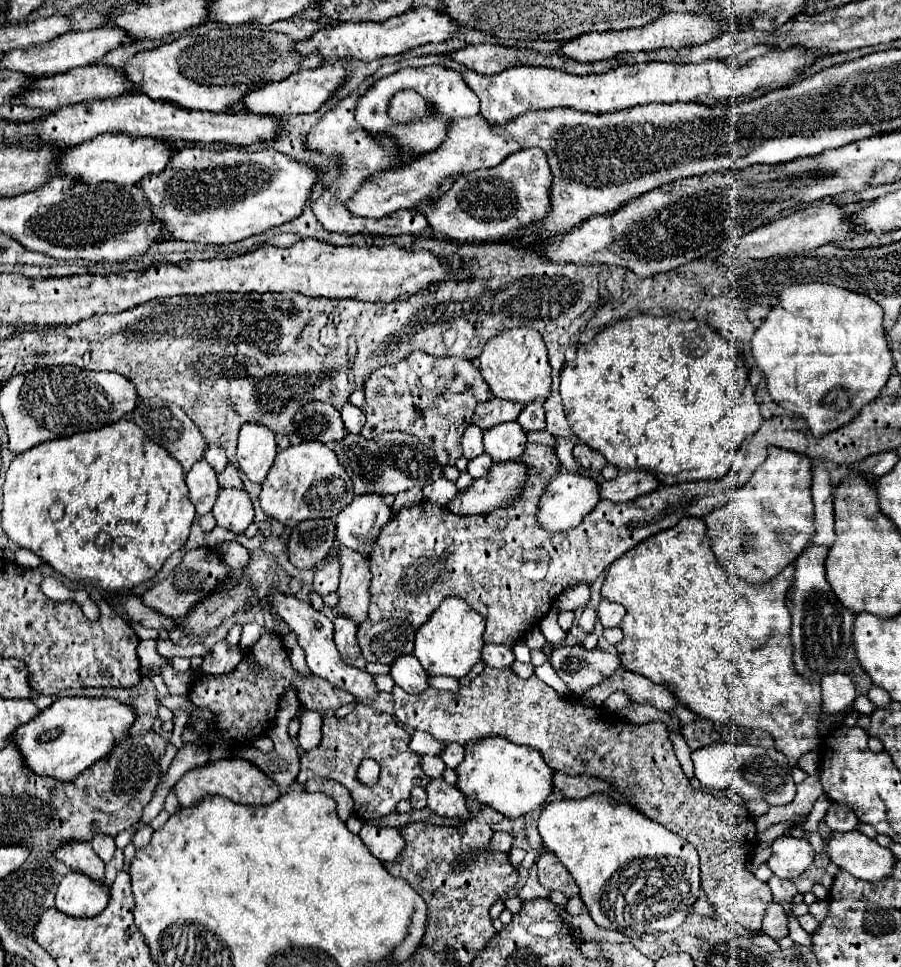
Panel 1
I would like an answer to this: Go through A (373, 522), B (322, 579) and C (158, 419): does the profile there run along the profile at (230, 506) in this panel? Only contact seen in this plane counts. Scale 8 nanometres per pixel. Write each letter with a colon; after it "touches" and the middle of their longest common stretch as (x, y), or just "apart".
A: apart
B: apart
C: apart

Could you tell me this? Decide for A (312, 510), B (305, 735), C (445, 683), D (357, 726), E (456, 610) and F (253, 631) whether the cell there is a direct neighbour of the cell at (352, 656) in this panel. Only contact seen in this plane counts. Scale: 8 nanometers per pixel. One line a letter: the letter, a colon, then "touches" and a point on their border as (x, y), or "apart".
A: apart
B: apart
C: apart
D: apart
E: apart
F: apart

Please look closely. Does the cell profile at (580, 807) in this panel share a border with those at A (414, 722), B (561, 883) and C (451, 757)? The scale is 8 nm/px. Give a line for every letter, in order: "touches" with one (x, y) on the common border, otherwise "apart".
A: touches (679, 836)
B: touches (567, 870)
C: apart

